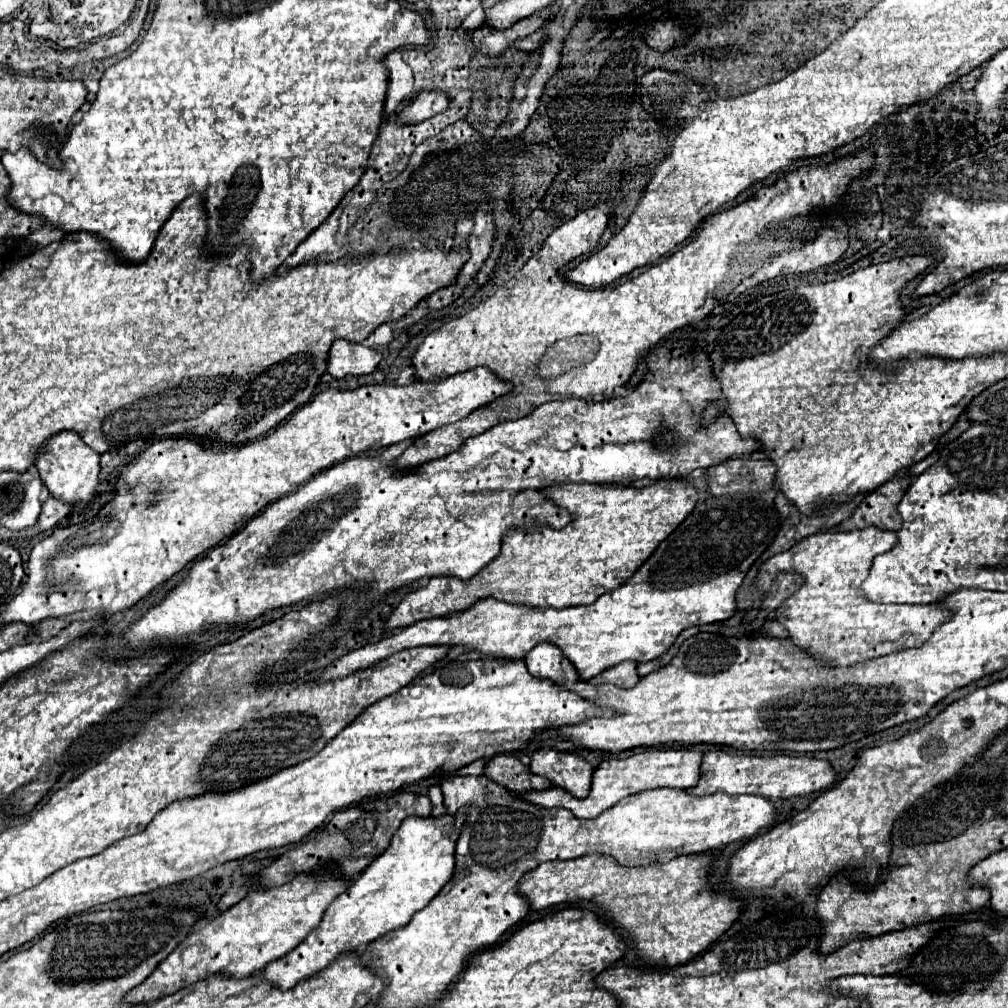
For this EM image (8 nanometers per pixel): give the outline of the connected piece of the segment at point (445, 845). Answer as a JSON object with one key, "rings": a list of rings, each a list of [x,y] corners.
{"rings":[[[465,812],[441,818],[405,818],[391,840],[389,850],[375,858],[369,868],[327,906],[321,924],[309,932],[297,948],[265,966],[261,972],[263,980],[281,990],[289,990],[297,982],[325,970],[339,954],[357,952],[369,942],[403,928],[411,916],[425,908],[451,880],[455,866],[455,842],[461,834],[463,822]]]}

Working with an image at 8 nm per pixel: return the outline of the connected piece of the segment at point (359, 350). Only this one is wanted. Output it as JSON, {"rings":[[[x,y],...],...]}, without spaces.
{"rings":[[[335,340],[329,352],[329,374],[333,378],[371,374],[381,362],[381,358],[381,352],[367,348],[363,344]]]}

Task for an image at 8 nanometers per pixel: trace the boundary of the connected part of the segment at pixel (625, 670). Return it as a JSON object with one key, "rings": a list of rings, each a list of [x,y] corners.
{"rings":[[[621,662],[613,668],[607,668],[605,672],[601,672],[601,676],[595,676],[593,680],[589,680],[591,684],[603,684],[603,682],[609,682],[609,684],[615,684],[619,688],[633,688],[637,682],[639,682],[639,676],[637,676],[637,666],[633,662]]]}

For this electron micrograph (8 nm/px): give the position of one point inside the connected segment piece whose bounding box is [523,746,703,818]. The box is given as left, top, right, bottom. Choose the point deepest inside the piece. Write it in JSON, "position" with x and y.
{"position":[616,778]}

